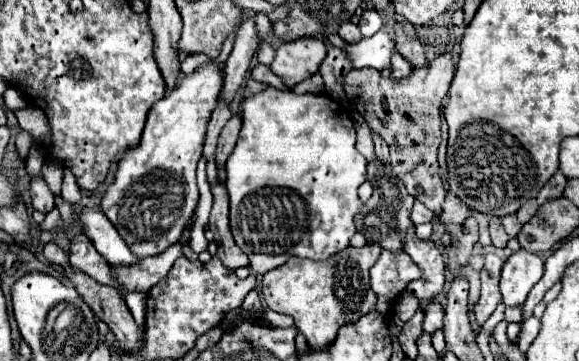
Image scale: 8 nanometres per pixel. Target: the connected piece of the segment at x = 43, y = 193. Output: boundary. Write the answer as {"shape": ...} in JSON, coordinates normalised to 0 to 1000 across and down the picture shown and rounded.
{"shape":[[[54,496],[54,562],[64,584],[85,590],[95,573],[92,551],[95,546],[74,496]]]}

